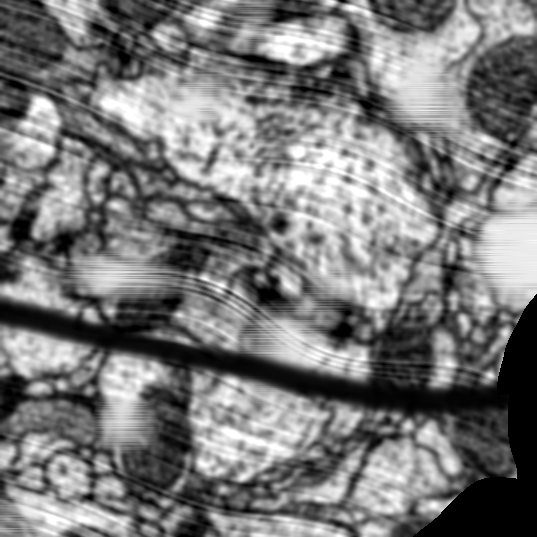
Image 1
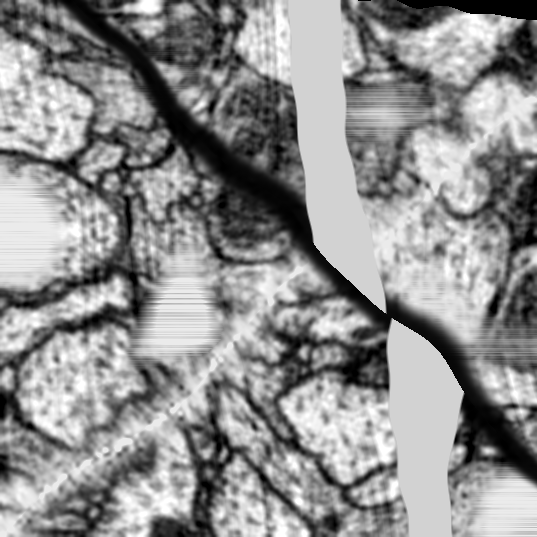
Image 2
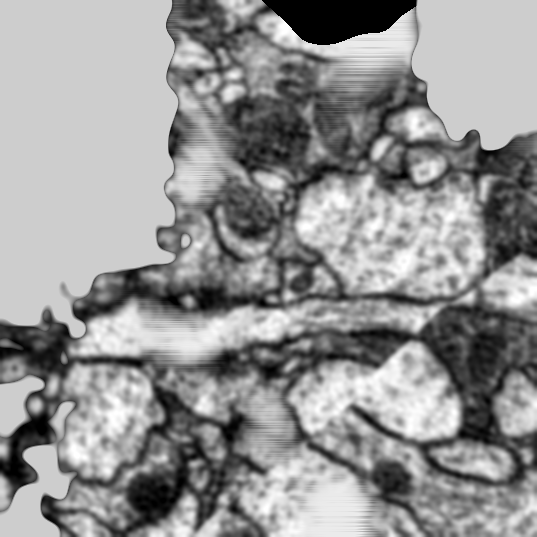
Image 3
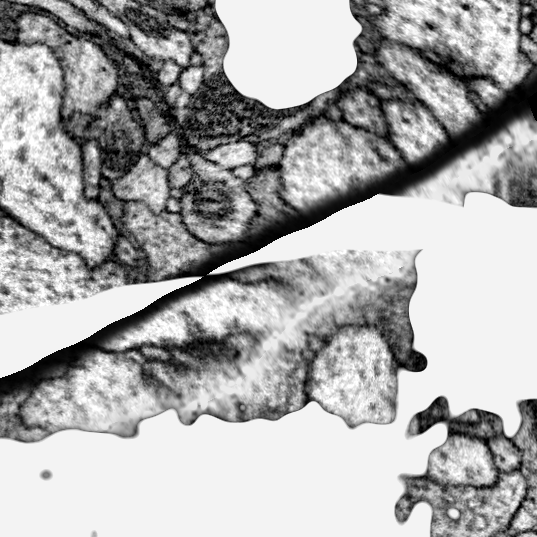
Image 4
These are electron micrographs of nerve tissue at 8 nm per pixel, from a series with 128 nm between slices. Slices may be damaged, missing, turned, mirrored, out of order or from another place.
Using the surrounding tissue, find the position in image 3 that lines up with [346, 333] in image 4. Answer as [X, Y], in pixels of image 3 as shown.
[341, 359]

